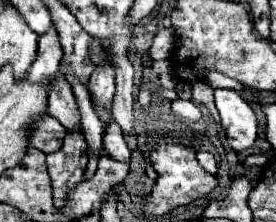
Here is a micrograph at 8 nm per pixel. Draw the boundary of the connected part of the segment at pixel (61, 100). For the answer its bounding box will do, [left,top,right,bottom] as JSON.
[47,75,81,131]

